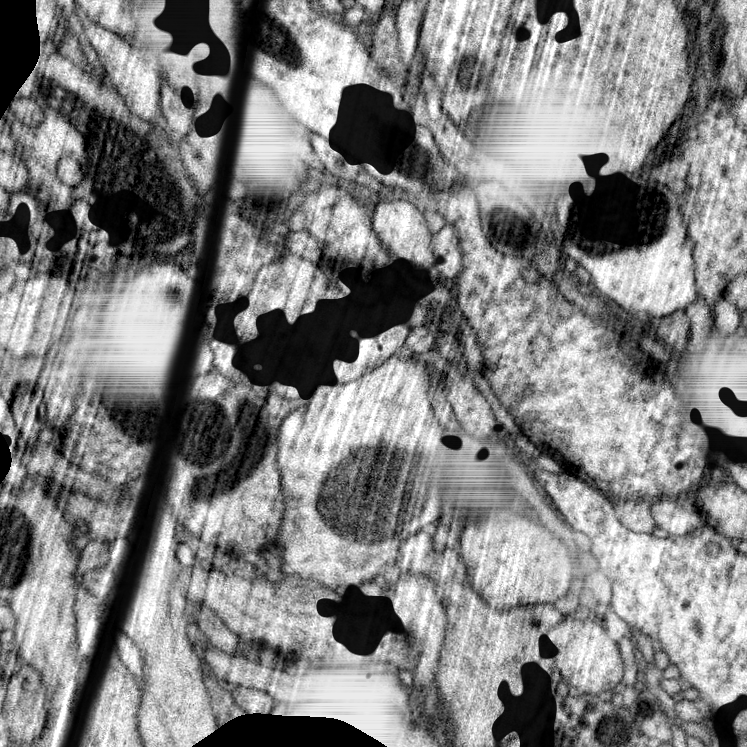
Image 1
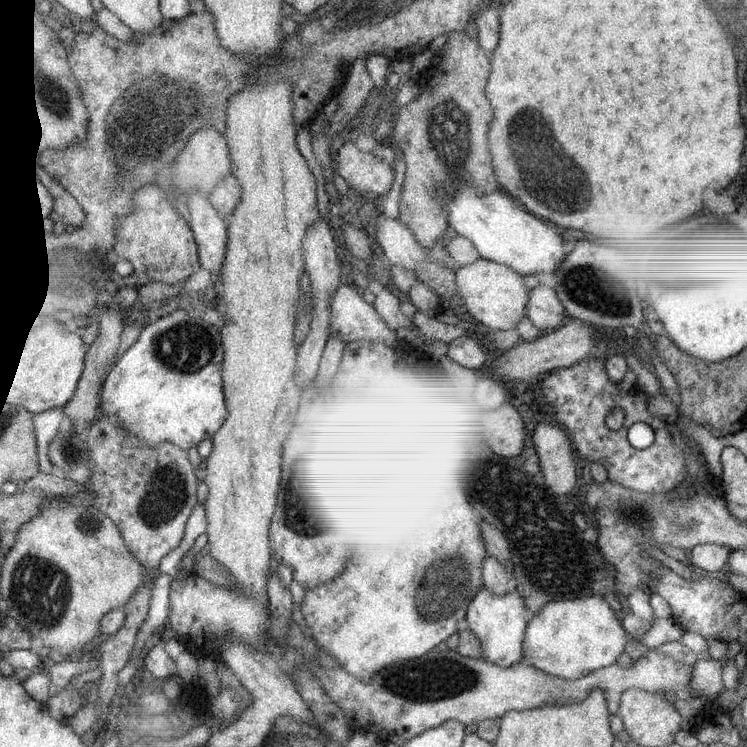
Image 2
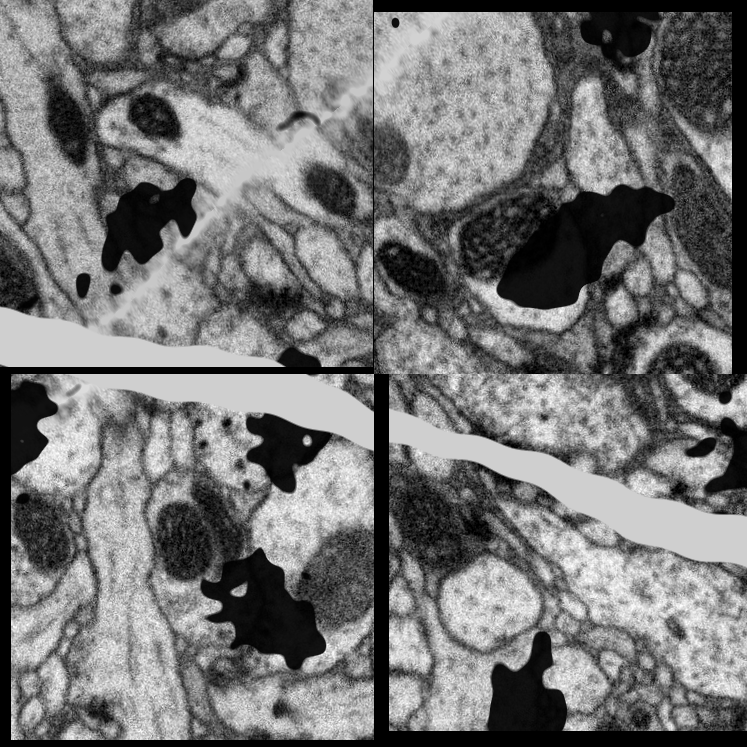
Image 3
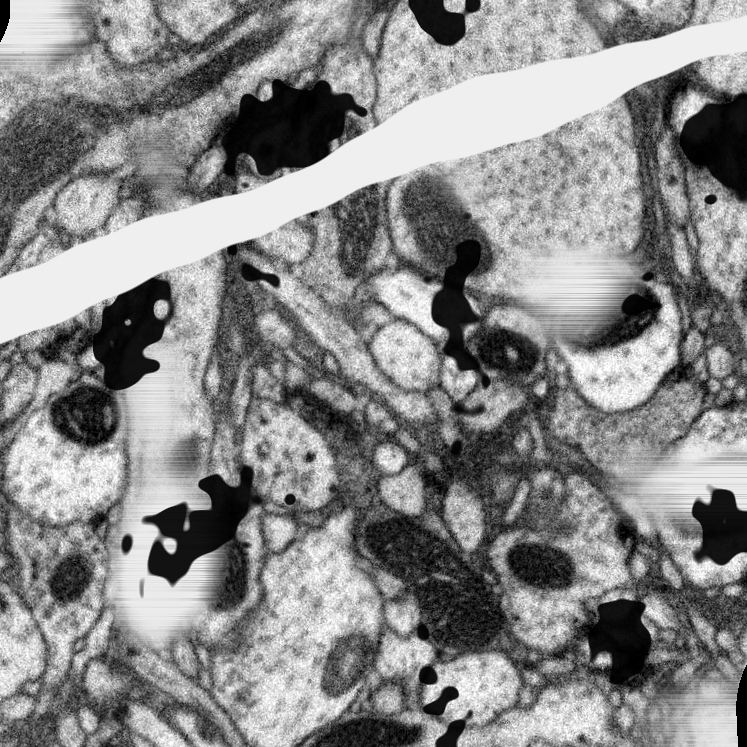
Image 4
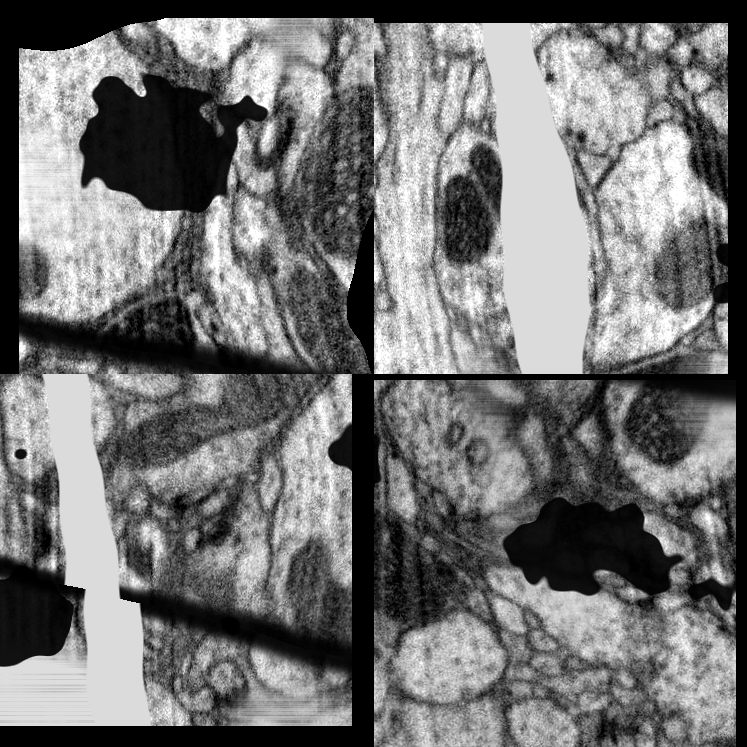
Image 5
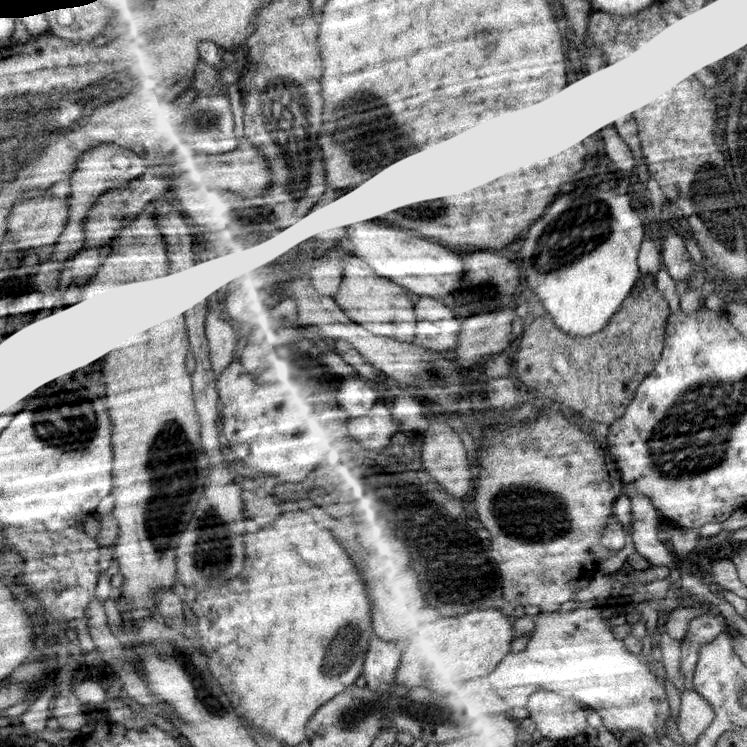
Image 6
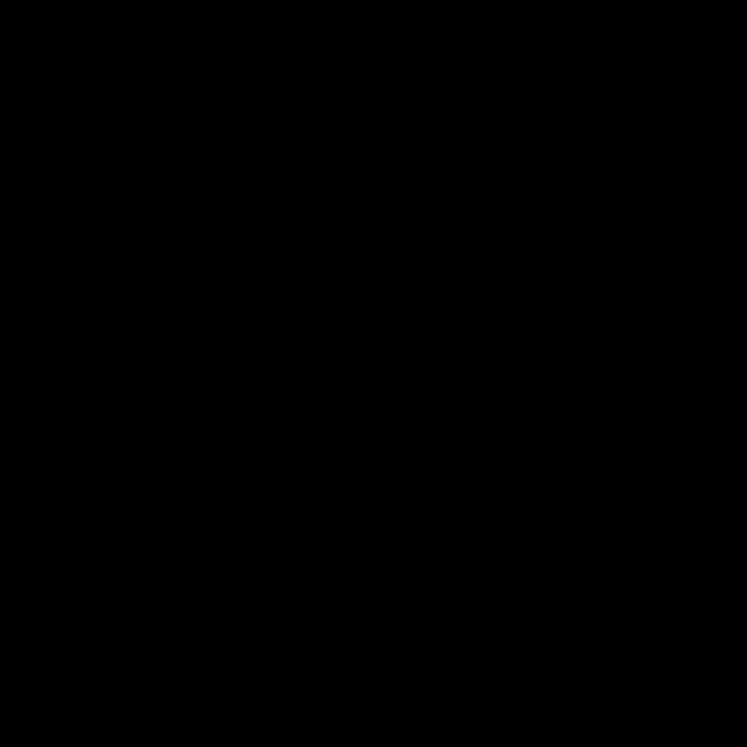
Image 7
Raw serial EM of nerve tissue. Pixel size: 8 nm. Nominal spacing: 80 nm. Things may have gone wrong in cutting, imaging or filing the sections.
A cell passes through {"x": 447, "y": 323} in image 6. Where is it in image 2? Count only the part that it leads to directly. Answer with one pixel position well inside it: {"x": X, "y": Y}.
{"x": 546, "y": 312}

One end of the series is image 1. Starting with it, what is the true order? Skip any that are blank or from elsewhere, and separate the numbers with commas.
1, 3, 5, 2, 4, 6

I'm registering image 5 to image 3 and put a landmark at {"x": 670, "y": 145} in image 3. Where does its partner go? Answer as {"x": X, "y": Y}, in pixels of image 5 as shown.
{"x": 297, "y": 257}

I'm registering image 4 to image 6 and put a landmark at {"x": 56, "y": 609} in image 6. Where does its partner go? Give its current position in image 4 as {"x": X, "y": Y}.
{"x": 61, "y": 622}

